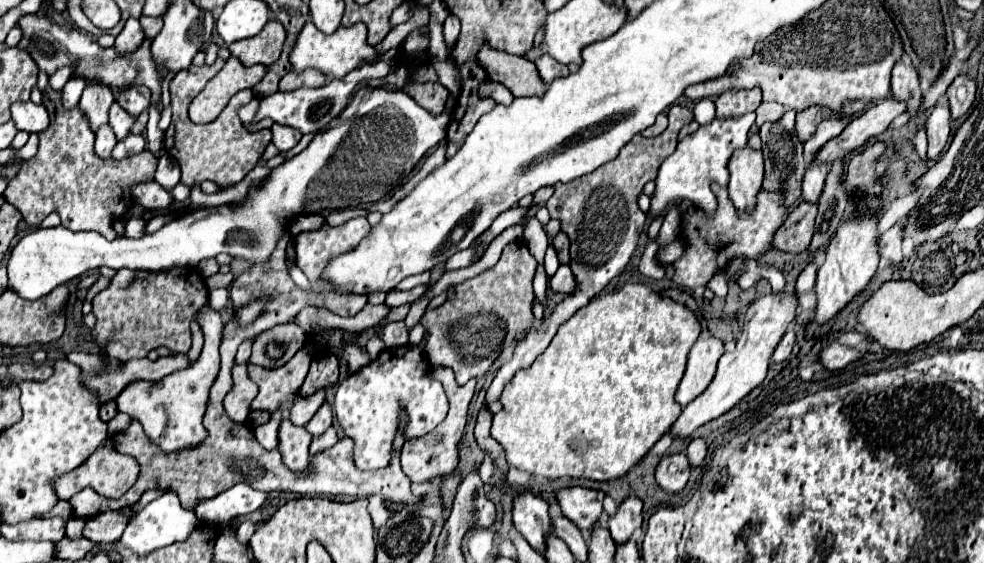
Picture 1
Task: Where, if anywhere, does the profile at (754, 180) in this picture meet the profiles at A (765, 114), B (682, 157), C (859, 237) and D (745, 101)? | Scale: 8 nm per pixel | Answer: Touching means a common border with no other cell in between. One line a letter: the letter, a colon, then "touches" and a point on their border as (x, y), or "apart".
A: apart
B: touches (728, 160)
C: apart
D: apart

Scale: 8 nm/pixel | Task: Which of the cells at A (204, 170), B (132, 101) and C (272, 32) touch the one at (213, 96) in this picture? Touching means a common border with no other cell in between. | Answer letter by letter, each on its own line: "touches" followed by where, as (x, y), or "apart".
A: touches (201, 90)
B: apart
C: touches (247, 66)

